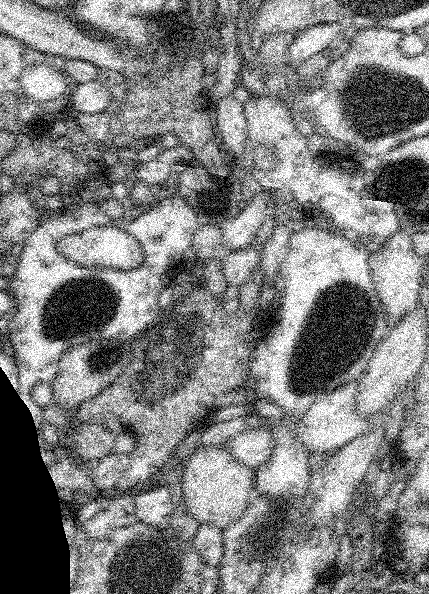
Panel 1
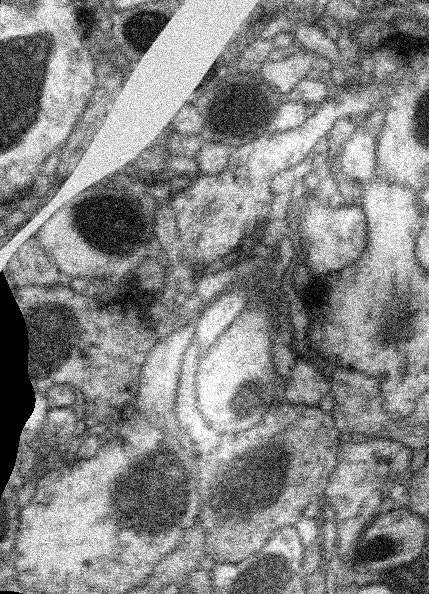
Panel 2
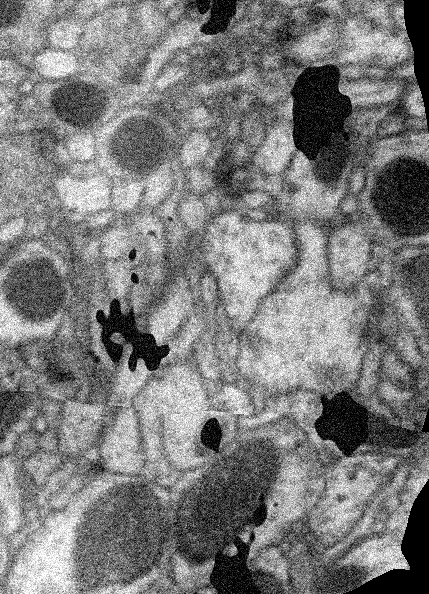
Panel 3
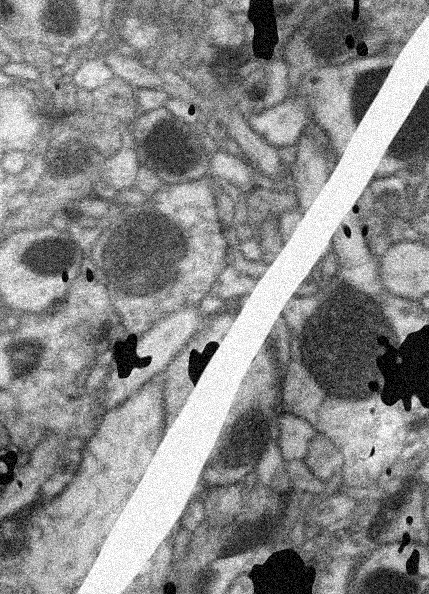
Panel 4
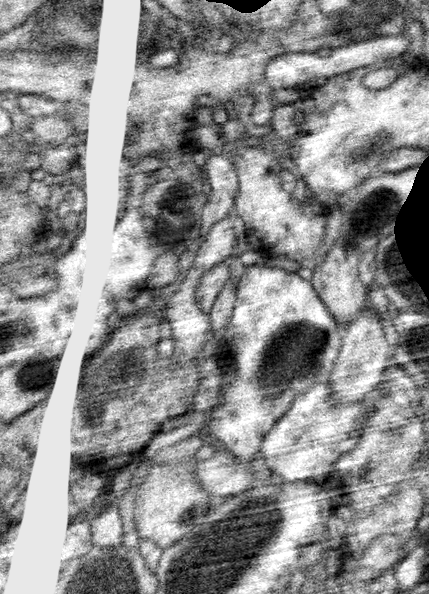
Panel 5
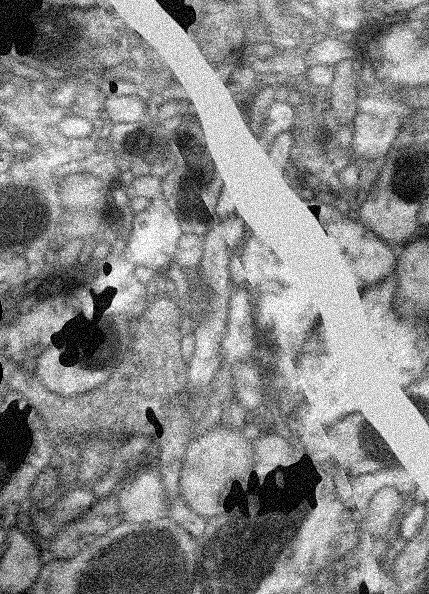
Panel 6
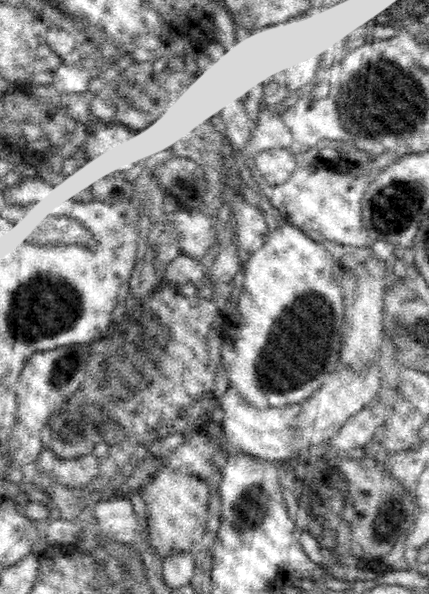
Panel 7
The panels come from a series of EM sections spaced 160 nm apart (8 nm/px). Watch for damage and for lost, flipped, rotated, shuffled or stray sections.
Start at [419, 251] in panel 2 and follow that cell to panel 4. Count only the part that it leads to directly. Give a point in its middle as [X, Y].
[409, 271]

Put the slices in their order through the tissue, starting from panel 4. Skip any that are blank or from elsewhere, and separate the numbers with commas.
4, 2, 3, 6, 5, 1, 7

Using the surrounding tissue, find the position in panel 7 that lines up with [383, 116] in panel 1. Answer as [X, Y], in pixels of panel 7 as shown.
[386, 124]

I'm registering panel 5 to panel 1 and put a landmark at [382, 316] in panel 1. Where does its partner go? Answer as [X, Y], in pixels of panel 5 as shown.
[329, 346]

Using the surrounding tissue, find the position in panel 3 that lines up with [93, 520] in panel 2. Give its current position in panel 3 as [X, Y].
[80, 567]

